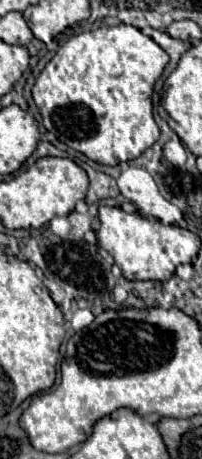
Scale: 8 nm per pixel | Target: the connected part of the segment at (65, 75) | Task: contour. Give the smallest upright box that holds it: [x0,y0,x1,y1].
[33,24,167,166]

